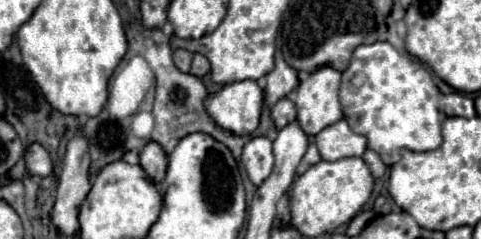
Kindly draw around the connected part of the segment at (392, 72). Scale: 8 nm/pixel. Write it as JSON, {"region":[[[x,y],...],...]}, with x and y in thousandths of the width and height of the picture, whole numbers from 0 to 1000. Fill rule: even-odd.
{"region":[[[775,180],[775,188],[746,188],[734,213],[730,264],[721,297],[713,297],[705,414],[709,414],[713,481],[726,531],[738,556],[755,565],[763,582],[763,623],[780,632],[796,665],[796,682],[809,699],[830,674],[834,623],[896,632],[917,607],[919,515],[927,494],[917,456],[919,439],[913,435],[917,393],[896,331],[896,305],[884,289],[884,272],[867,238],[838,230],[809,180]]]}

